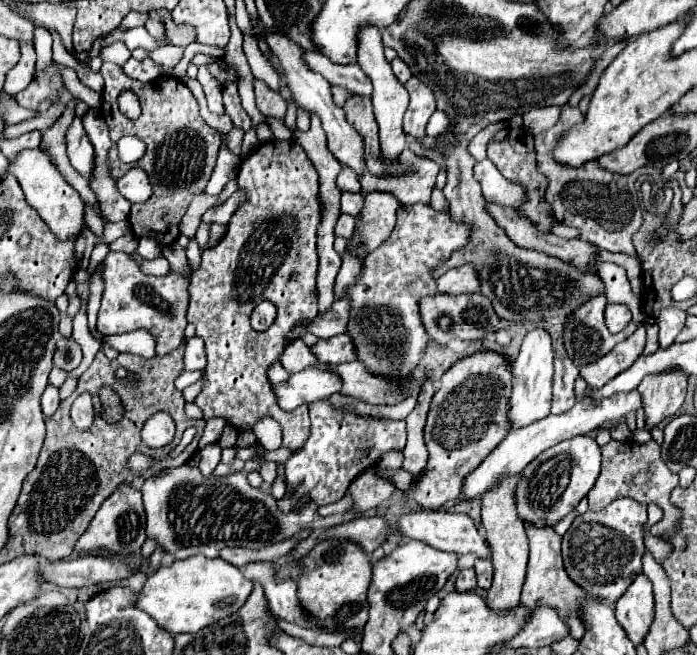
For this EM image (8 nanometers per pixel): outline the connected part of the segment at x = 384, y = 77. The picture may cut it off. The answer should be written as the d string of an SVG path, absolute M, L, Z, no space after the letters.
M365 30L365 34L361 34L361 50L357 52L357 64L361 66L361 70L365 70L365 74L373 82L371 98L373 98L375 118L377 118L377 124L379 124L383 158L387 162L395 160L403 152L403 148L407 146L407 134L403 132L403 114L407 110L409 96L407 96L405 86L391 72L391 64L383 56L383 44L381 44L381 32L379 30Z

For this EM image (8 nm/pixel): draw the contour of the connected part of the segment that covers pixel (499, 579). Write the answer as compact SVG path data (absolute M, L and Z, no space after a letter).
M509 478L505 486L497 486L493 494L485 494L483 498L483 528L485 528L485 538L493 550L491 562L495 568L495 578L493 586L489 588L485 602L493 610L511 610L517 606L521 588L525 582L525 566L527 566L527 554L529 554L529 540L525 536L525 526L517 518L517 508L513 506L513 486L517 486L517 478Z

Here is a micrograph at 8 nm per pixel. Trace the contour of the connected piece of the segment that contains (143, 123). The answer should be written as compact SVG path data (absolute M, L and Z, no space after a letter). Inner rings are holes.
M105 62L99 72L105 80L101 116L105 118L105 122L109 126L111 140L117 142L121 136L133 134L147 142L147 154L139 162L133 162L133 164L123 164L117 156L115 146L109 150L113 178L121 178L127 170L131 170L133 166L139 166L149 174L153 188L155 188L149 202L131 206L129 224L139 238L143 238L143 236L155 238L159 242L165 242L163 246L169 246L179 236L179 222L181 222L183 214L187 212L189 202L193 200L193 196L197 196L205 190L205 186L211 178L211 172L213 172L215 160L217 160L217 152L221 146L221 138L199 116L197 100L193 98L193 94L181 80L159 78L157 86L151 86L149 82L131 80L129 76L123 74L121 66L111 64L111 62ZM125 90L133 90L141 102L141 116L137 120L129 120L125 114L121 114L121 110L117 106L117 98Z

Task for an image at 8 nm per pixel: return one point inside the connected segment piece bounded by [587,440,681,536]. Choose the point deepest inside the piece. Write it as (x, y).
(629, 470)

